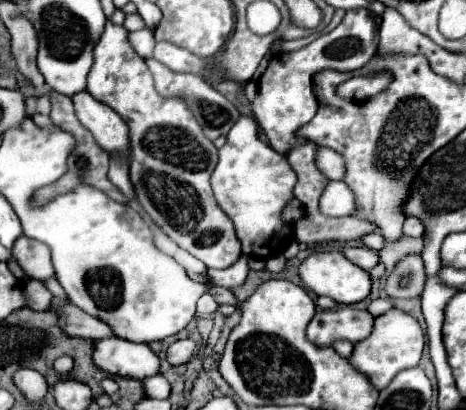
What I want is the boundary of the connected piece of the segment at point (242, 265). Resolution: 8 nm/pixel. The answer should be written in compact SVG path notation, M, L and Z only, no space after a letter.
M240 258L230 268L224 268L224 270L208 270L208 276L210 276L210 282L212 284L224 286L228 290L234 290L234 288L238 288L238 286L242 286L246 282L248 272L250 272L248 260L246 258Z

